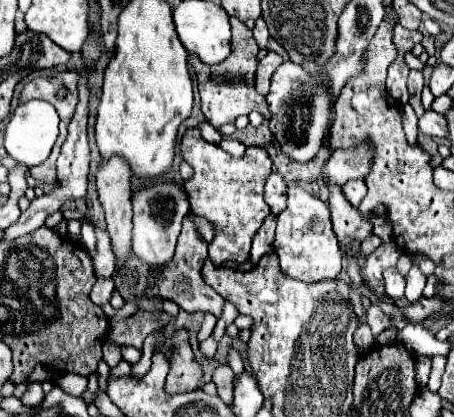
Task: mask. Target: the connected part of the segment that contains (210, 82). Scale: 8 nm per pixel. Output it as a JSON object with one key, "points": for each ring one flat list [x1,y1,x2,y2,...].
{"points":[[229,16,229,20,231,20,231,54,229,54,229,58,225,58,225,62,219,62,217,66,207,66,207,64,199,62,193,54,189,56,189,62,197,74,201,110,203,110,207,122,215,128,221,128,227,122,235,122,237,116,249,114,251,110,259,110,259,112,263,112,265,118,271,118,265,98,255,90,255,70,259,64,259,58,257,58,259,46,247,26,241,26,241,22,233,16]]}

